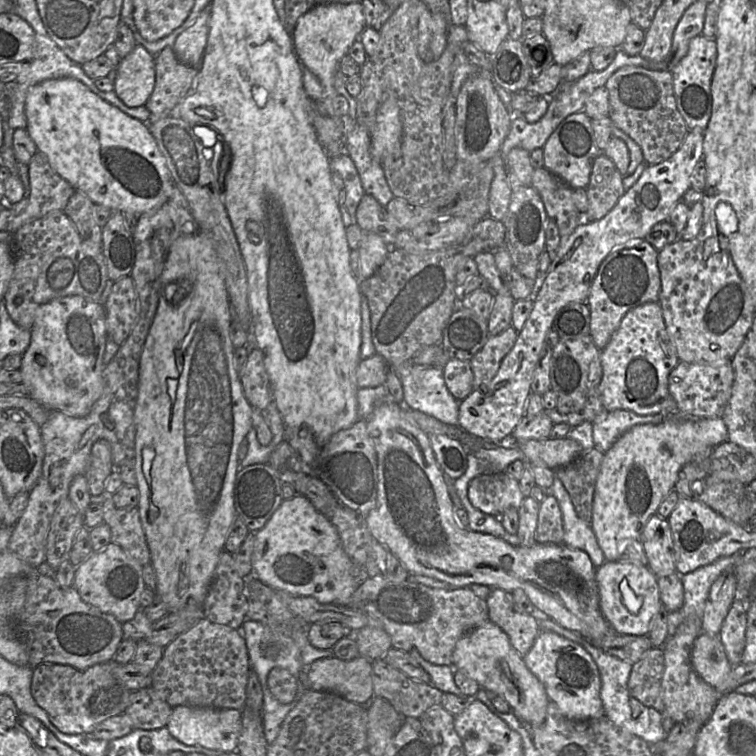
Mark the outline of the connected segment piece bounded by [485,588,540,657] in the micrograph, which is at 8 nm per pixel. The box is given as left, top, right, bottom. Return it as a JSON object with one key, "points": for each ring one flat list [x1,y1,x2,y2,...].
{"points":[[492,588,485,601,488,619,507,634,512,647,525,657,540,633,538,620,516,609,512,592]]}

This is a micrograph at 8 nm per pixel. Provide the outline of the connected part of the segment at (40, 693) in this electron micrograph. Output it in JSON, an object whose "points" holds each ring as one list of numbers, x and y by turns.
{"points":[[113,660,85,669,70,665,44,663,33,668,31,694,47,713,52,724,65,734,91,734,102,721,123,714,130,693,114,677]]}

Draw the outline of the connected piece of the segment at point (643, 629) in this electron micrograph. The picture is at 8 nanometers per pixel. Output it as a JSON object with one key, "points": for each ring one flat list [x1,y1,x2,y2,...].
{"points":[[605,561,596,568,599,605,604,618,618,634,647,635,660,609,657,576,646,565,630,561]]}

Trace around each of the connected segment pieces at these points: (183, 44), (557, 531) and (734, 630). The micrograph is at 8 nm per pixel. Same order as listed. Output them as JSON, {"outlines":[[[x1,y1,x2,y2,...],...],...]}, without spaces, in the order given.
{"outlines":[[[206,6,195,23,176,38,173,49,183,63,199,67,206,49,209,19,210,6]],[[549,494,541,503,535,541,540,544,563,544,563,520,557,499]],[[735,598,718,634,729,663,734,666,741,662,747,626,746,600]]]}

